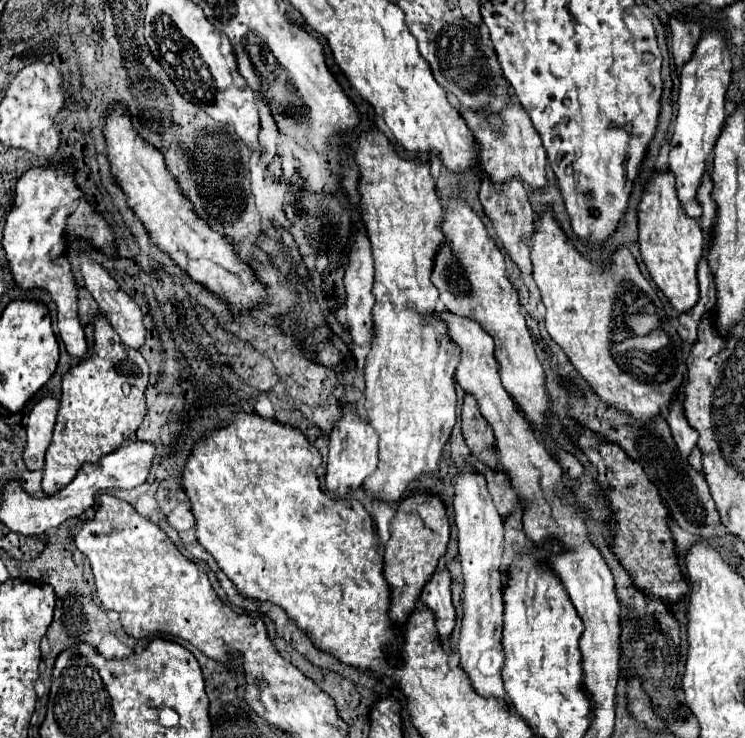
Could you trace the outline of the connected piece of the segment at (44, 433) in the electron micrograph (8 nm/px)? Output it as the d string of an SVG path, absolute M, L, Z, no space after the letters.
M42 397L30 411L26 427L28 441L24 449L24 463L30 471L42 469L46 463L44 455L52 441L56 415L58 415L58 399L54 397Z

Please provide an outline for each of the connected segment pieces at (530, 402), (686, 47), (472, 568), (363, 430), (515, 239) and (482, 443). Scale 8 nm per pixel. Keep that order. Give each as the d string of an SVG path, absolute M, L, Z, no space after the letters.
M452 195L448 199L440 231L444 233L444 243L438 247L434 255L432 283L440 291L442 305L450 313L474 319L494 339L494 357L500 367L500 379L504 389L520 405L524 417L536 427L536 431L542 431L546 423L544 415L550 407L550 397L544 389L542 363L534 353L532 337L528 333L524 315L520 313L518 291L506 277L506 263L502 251L488 235L478 213L458 195Z
M672 19L670 29L672 29L672 55L676 71L680 71L682 65L692 59L692 53L702 37L702 27L698 23L682 23L678 19Z
M460 473L454 485L454 513L458 527L458 551L462 559L462 627L460 627L460 665L468 673L472 687L482 697L506 697L500 671L502 655L502 553L504 553L504 523L498 515L492 497L486 489L486 479L476 473Z
M344 411L342 417L336 421L330 433L330 453L328 453L328 465L326 465L326 487L334 495L348 495L350 491L356 491L362 487L364 479L374 473L378 465L378 435L374 427L360 415L352 411Z
M486 173L482 175L482 185L480 185L480 203L486 211L486 215L490 217L490 221L494 223L494 229L498 233L498 237L504 243L504 249L508 251L508 255L512 257L512 261L520 267L522 273L530 273L532 271L532 263L530 263L530 247L526 245L526 235L530 235L532 225L530 221L534 221L534 211L530 207L528 195L526 195L526 187L522 185L522 181L518 179L510 179L508 183L502 185L504 189L496 189L494 183L486 177Z
M466 393L464 407L462 407L462 433L472 449L474 457L484 461L486 465L498 469L498 461L494 457L494 433L492 427L486 423L486 419L480 415L476 399Z

